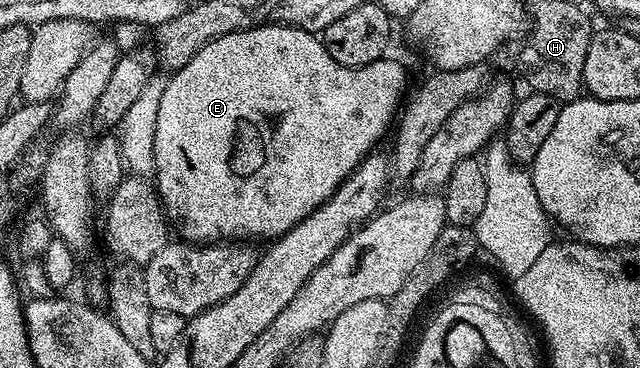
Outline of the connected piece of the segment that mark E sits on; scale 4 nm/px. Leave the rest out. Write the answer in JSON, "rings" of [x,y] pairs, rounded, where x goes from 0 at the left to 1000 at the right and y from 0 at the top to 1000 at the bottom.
{"rings":[[[438,63],[419,65],[403,65],[394,79],[348,95],[348,106],[323,117],[323,128],[317,128],[317,139],[311,139],[311,149],[305,149],[298,171],[292,171],[264,209],[261,247],[255,247],[255,272],[248,280],[248,323],[242,323],[242,367],[238,375],[236,408],[239,448],[245,457],[242,511],[252,533],[263,598],[273,614],[275,630],[278,622],[284,633],[278,636],[291,658],[358,660],[366,649],[395,649],[389,644],[431,649],[442,641],[466,606],[477,601],[480,584],[491,579],[553,470],[563,438],[591,402],[589,380],[606,356],[608,337],[611,351],[628,293],[633,188],[623,168],[597,160],[550,188],[517,160],[506,109],[497,92],[458,79]]]}

